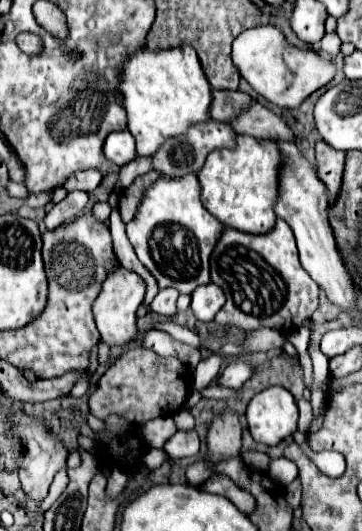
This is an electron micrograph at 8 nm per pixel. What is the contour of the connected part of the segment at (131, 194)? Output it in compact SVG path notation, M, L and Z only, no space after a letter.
M149 171L145 175L139 175L127 189L121 191L119 213L121 213L123 223L129 223L133 219L133 215L137 211L137 203L141 201L145 187L149 187L149 183L153 183L153 179L157 179L157 177L163 177L163 175L157 175L157 171Z

